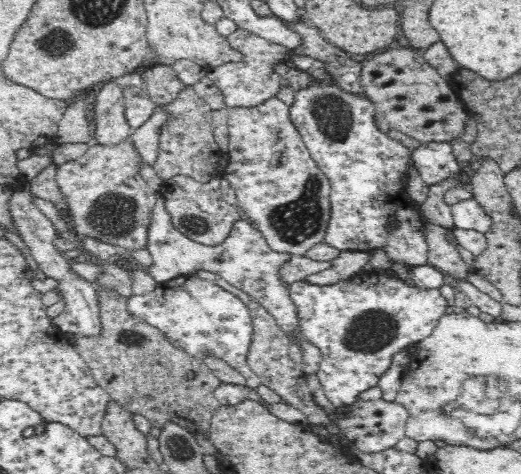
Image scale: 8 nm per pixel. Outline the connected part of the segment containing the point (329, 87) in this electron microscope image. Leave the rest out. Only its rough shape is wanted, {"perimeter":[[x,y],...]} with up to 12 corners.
{"perimeter":[[322,61],[289,105],[330,181],[324,241],[384,247],[409,268],[428,260],[421,211],[393,233],[409,149],[375,124],[365,93]]}

